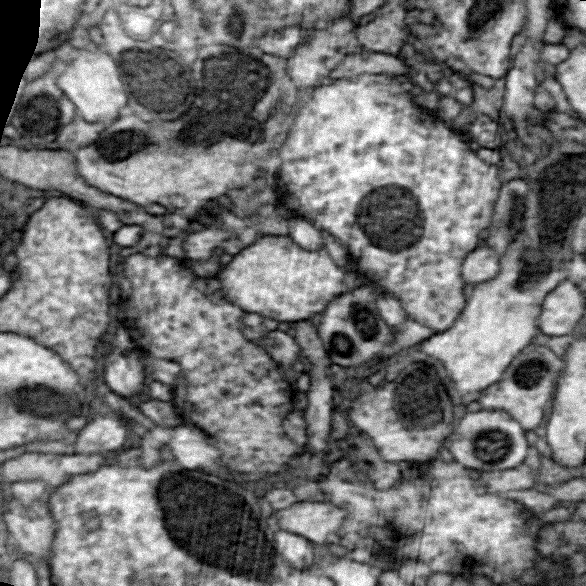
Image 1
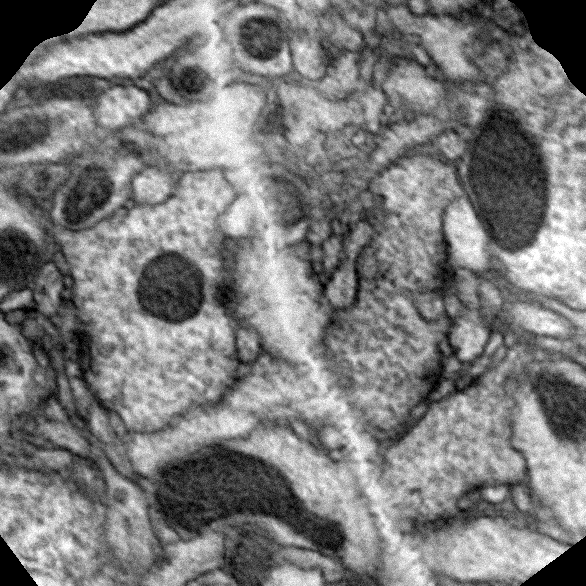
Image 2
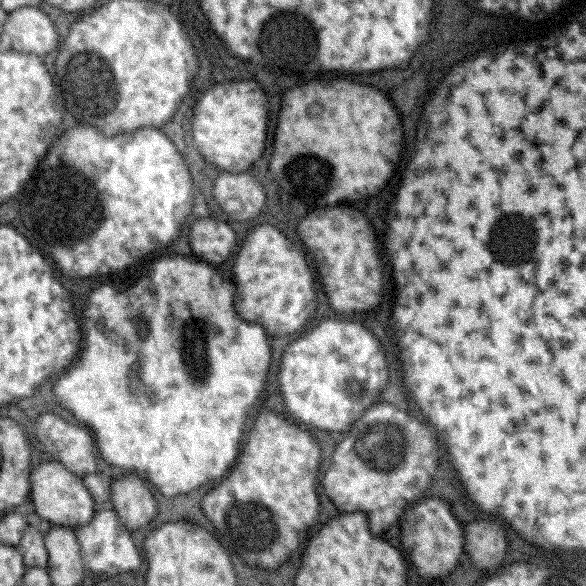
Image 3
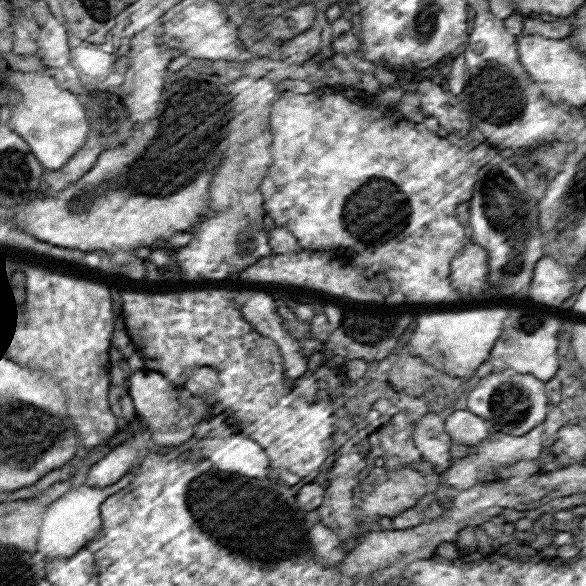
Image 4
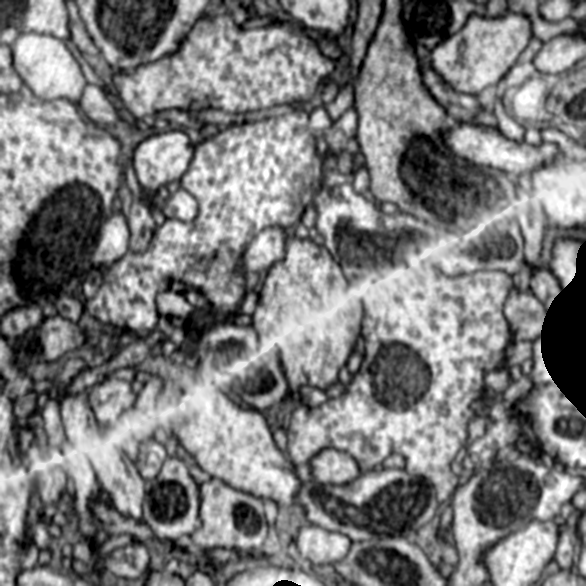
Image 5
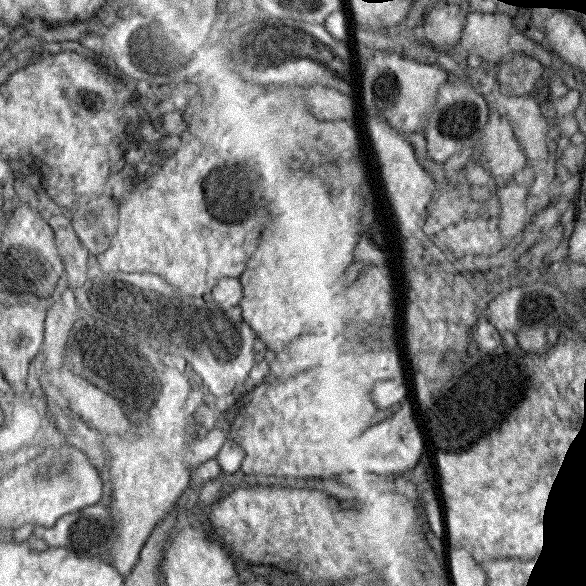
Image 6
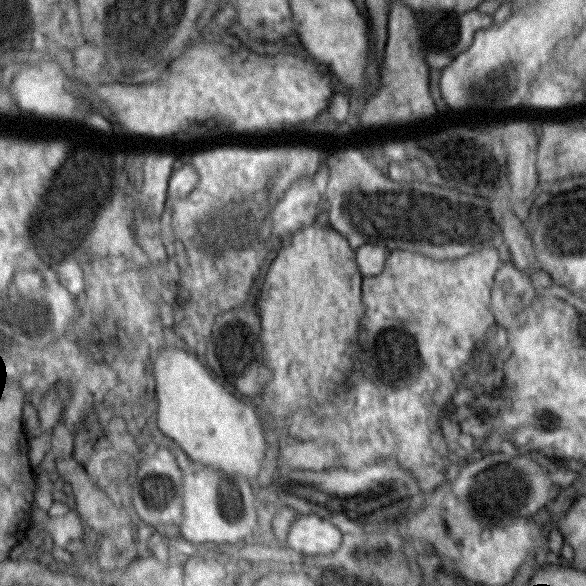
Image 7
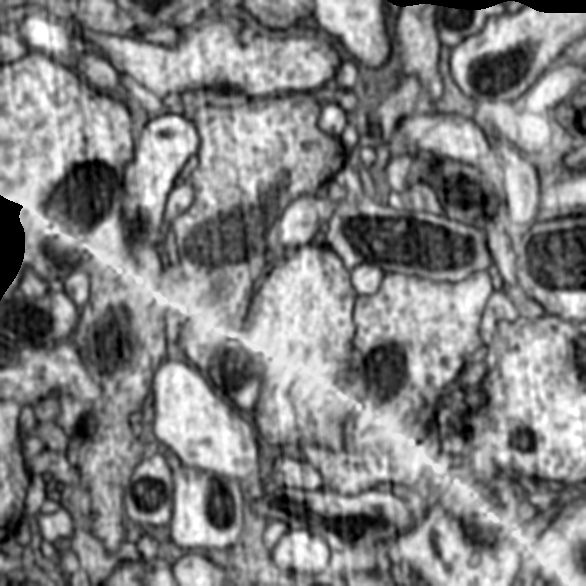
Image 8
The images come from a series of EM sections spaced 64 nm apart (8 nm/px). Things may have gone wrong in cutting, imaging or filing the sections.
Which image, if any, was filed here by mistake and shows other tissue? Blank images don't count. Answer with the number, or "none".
3

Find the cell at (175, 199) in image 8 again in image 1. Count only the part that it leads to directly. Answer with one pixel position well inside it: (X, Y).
(163, 369)

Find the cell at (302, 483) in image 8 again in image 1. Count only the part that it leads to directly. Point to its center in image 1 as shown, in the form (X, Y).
(479, 265)

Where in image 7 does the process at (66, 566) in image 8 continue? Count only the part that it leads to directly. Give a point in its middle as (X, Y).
(161, 582)

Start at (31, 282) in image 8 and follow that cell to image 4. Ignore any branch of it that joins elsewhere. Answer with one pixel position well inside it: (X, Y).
(330, 549)

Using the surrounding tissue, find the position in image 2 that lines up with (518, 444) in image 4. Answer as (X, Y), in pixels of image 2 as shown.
(290, 7)

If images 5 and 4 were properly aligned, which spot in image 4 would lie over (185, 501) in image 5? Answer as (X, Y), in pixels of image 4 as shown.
(507, 390)

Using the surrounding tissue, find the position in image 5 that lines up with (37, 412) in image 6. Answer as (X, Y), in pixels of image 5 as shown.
(514, 119)

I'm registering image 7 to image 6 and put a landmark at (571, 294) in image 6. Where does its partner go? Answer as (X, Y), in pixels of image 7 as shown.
(7, 343)

